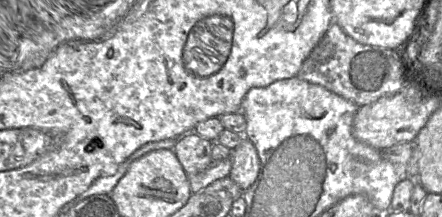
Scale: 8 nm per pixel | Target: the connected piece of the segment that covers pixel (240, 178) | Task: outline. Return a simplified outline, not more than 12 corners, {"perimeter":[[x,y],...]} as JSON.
{"perimeter":[[243,136],[231,152],[229,177],[247,190],[260,162],[254,144]]}

